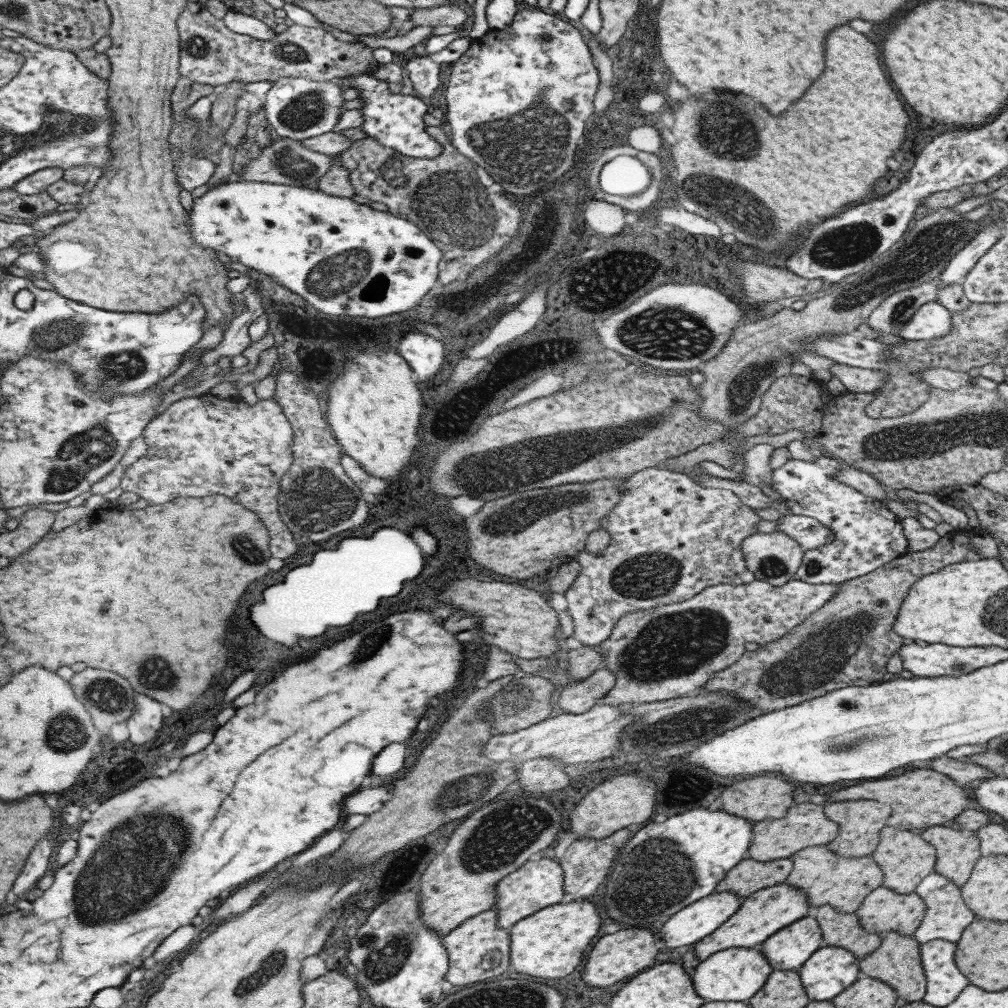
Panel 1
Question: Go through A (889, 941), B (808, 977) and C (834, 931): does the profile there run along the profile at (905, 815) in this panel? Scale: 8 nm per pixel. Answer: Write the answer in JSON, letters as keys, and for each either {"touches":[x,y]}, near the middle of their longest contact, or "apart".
{"A":"apart","B":"apart","C":"apart"}

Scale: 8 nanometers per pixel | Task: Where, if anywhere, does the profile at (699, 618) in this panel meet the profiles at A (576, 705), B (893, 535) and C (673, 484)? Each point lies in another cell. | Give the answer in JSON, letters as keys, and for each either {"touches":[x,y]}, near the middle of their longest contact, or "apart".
{"A":{"touches":[613,684]},"B":{"touches":[815,583]},"C":{"touches":[673,603]}}

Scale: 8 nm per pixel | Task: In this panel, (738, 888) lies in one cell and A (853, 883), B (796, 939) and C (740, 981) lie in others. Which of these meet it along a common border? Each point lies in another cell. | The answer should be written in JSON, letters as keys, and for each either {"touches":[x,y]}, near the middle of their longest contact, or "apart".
{"A":{"touches":[790,869]},"B":"apart","C":"apart"}

